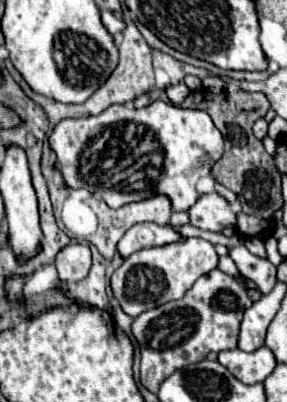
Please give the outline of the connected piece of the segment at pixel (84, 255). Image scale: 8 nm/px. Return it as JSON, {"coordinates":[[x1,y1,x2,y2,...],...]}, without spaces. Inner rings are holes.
{"coordinates":[[84,243,66,245,56,255,54,265,56,265,56,271,58,271,60,281,64,281,64,283,82,281,90,273,90,267,92,267,90,247,84,245]]}

